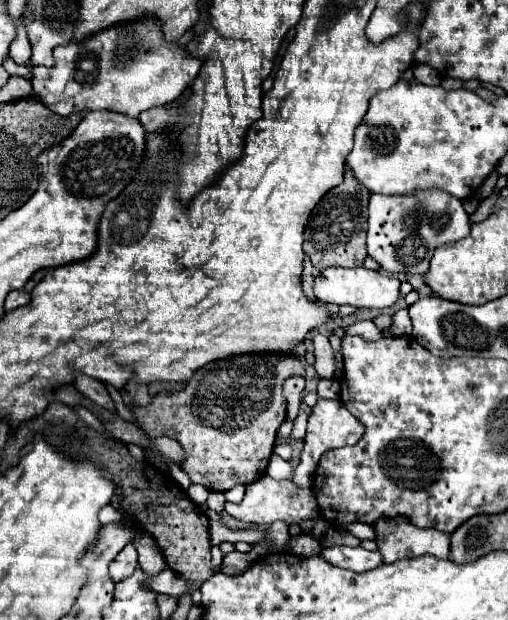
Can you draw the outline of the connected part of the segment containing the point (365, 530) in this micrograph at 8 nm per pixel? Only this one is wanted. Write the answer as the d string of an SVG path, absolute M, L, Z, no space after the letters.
M354 522L354 526L344 526L344 530L360 540L364 538L374 538L374 528L370 524L362 524L362 522Z

